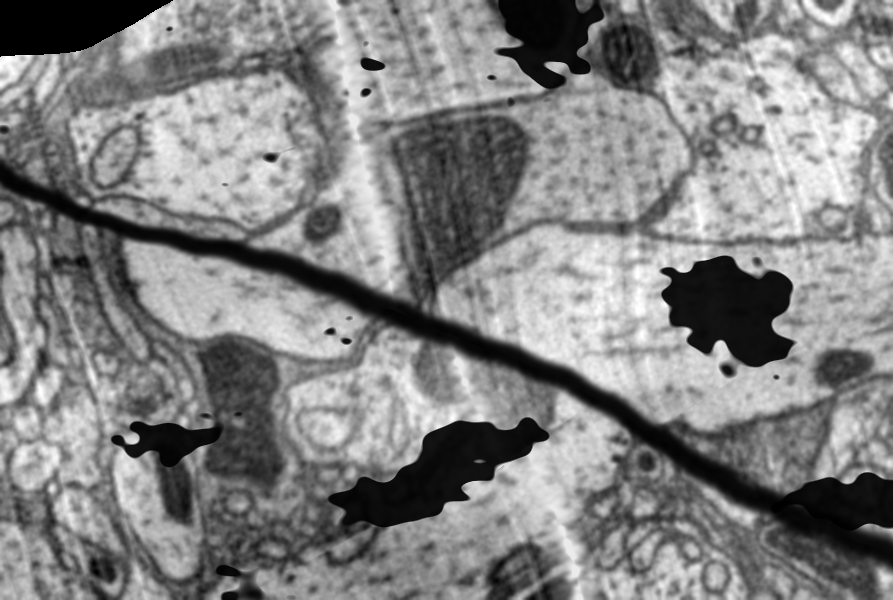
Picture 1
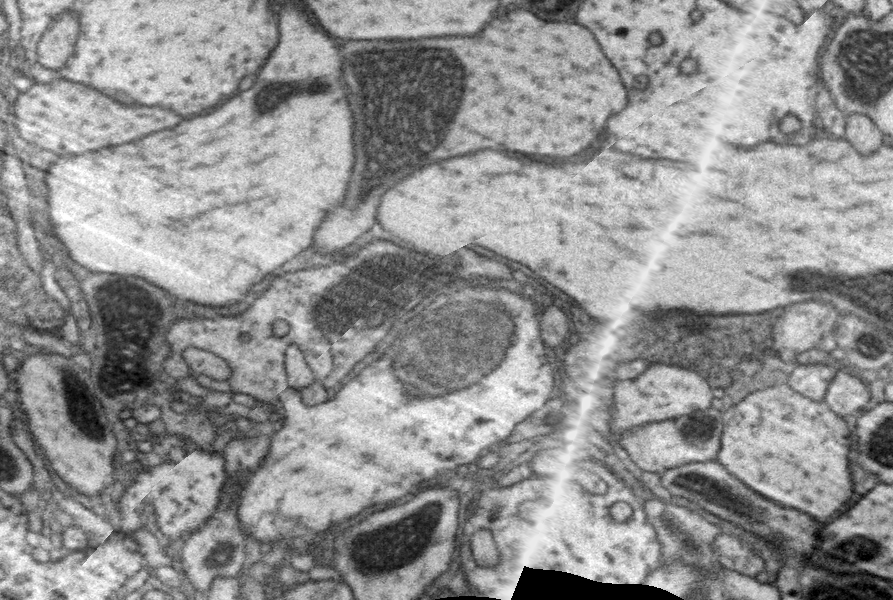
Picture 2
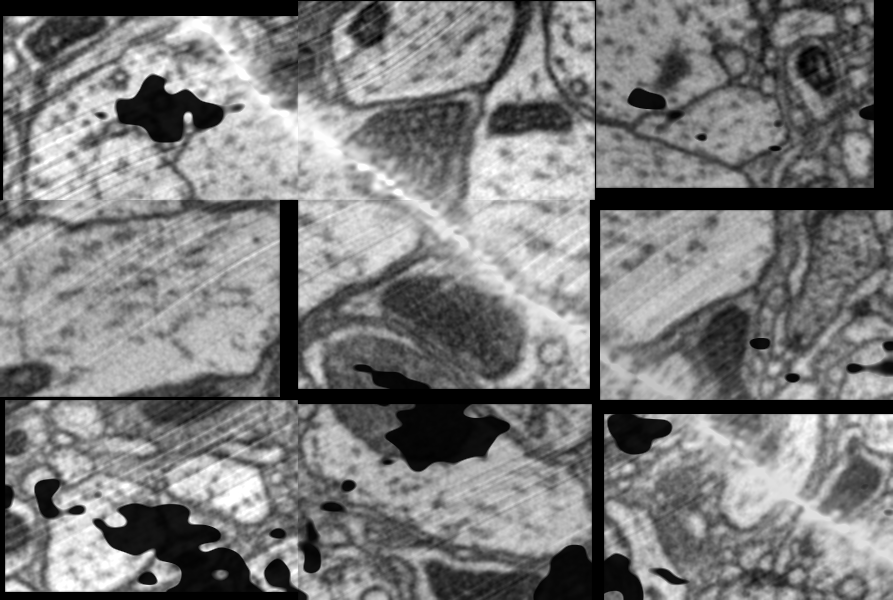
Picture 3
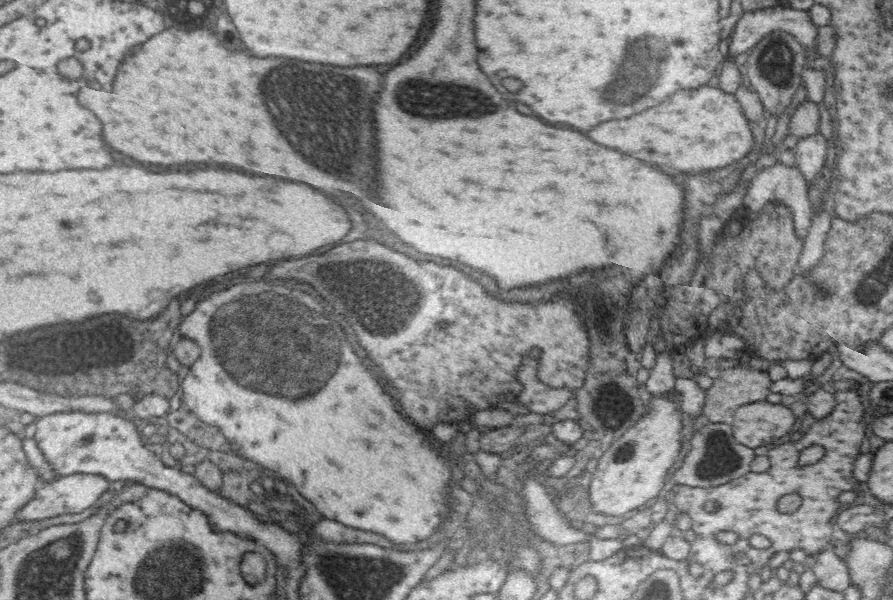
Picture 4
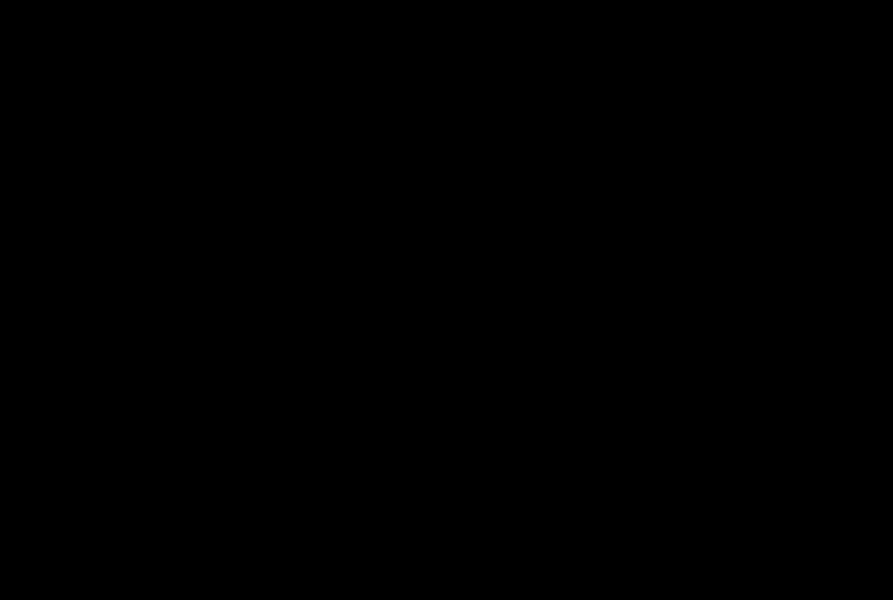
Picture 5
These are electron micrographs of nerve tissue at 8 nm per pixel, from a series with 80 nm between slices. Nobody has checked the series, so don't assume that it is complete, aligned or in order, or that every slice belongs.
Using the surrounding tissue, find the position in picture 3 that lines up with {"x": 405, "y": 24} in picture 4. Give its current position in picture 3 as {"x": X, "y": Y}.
{"x": 493, "y": 41}

